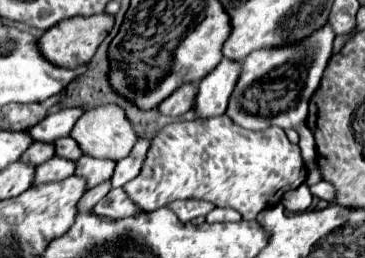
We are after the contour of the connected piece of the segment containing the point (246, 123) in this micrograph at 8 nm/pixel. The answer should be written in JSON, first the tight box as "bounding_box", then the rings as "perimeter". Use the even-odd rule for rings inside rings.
{"bounding_box":[227,23,335,165],"perimeter":[[[325,23],[319,31],[315,31],[315,35],[301,39],[291,47],[267,47],[253,51],[243,61],[243,71],[229,99],[227,115],[245,129],[259,131],[273,125],[281,129],[295,129],[301,135],[301,157],[307,165],[307,155],[315,155],[313,135],[305,127],[307,103],[315,87],[319,87],[327,61],[331,59],[333,39],[335,33],[331,31],[331,25]]]}

